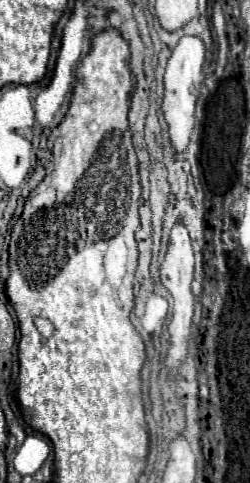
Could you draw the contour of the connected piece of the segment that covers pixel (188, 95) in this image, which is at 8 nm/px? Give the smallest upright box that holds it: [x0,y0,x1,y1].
[163,35,205,151]

